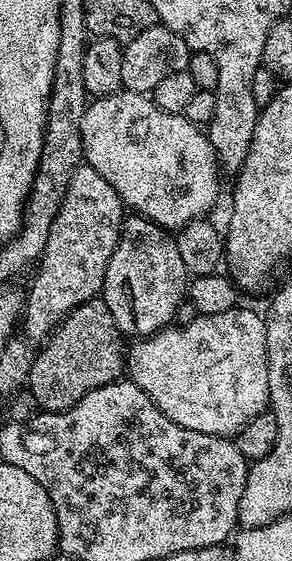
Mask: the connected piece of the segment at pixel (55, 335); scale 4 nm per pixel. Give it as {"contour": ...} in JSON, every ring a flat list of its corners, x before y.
{"contour":[[100,299,80,303,80,307,73,309,46,338,32,363,28,392,36,395,39,410,63,413,84,399,88,391,96,391,96,387,119,380,126,369,122,341,123,334,112,319,112,311,108,311,108,303]]}

